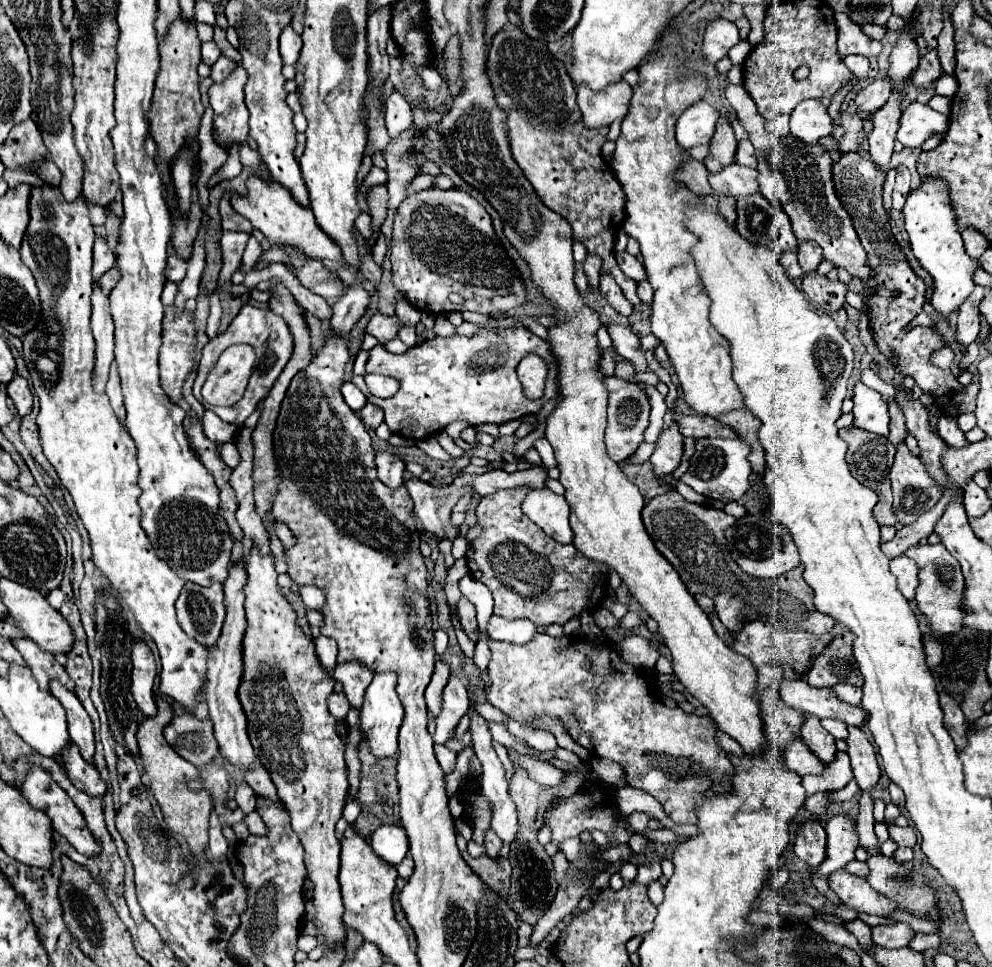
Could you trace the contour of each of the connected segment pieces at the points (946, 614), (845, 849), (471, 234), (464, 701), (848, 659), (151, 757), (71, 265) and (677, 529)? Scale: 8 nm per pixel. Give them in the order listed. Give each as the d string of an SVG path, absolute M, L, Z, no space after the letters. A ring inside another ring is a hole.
M916 544L904 552L908 558L912 558L920 572L918 572L918 588L916 588L916 604L920 612L928 618L934 632L940 634L954 634L962 628L964 610L960 608L962 592L964 592L964 576L960 570L960 564L950 552L944 548L944 544Z
M846 814L832 816L826 822L826 862L820 864L818 874L812 876L812 882L817 891L828 898L834 906L842 906L840 898L829 889L827 880L824 880L830 872L844 868L848 862L854 860L854 850L858 848L858 836L856 836L856 826L850 822Z
M428 188L402 200L394 218L392 242L390 242L390 262L392 262L392 282L394 288L420 312L446 314L452 310L464 312L510 312L526 302L524 284L518 278L512 260L506 256L498 236L494 234L488 212L480 202L468 196L464 190L438 190ZM448 294L460 294L464 304L448 304Z
M452 676L448 686L444 688L444 706L442 712L436 716L436 732L434 732L434 742L446 744L450 738L456 734L456 726L460 724L462 716L470 708L470 698L466 692L466 686Z
M842 632L834 638L834 642L824 648L824 652L814 660L814 666L806 674L806 682L810 686L822 686L822 670L828 670L828 680L826 684L836 684L836 682L848 682L852 686L862 686L864 678L860 676L856 668L856 658L852 656L852 632Z
M156 696L156 706L158 706L158 714L152 718L144 718L138 726L136 738L138 738L138 746L140 746L140 758L144 762L146 774L150 778L150 788L162 808L168 828L176 834L182 834L194 854L202 854L208 846L208 816L212 810L212 800L208 798L208 792L190 790L188 780L198 778L198 768L192 766L190 762L186 762L182 756L178 756L176 750L172 746L168 746L164 740L162 730L172 720L172 714L174 714L170 702Z
M50 186L32 188L32 196L30 196L30 224L28 224L28 228L26 228L26 234L24 234L24 240L22 240L22 246L20 246L20 256L22 256L22 262L32 270L32 274L34 274L34 278L36 278L36 286L38 286L38 290L40 290L42 316L40 316L40 324L36 324L36 328L34 328L32 332L28 332L28 336L22 338L22 344L24 344L24 354L26 354L26 368L30 370L30 376L32 376L32 380L34 380L34 390L36 390L38 400L40 400L40 412L38 412L38 418L36 418L38 428L40 428L40 442L42 442L42 448L44 448L44 456L46 456L46 458L50 460L50 464L56 468L56 472L58 472L62 484L64 484L66 490L72 494L72 500L74 500L74 504L76 504L76 512L78 512L78 516L82 518L82 522L84 522L84 526L86 526L86 530L88 530L88 534L90 534L92 552L94 552L94 564L96 564L96 566L98 566L98 568L110 578L110 584L112 584L114 590L118 590L120 600L122 600L124 604L130 606L130 610L132 610L132 614L136 616L136 620L138 620L138 624L142 626L142 630L144 630L148 636L152 636L152 640L154 640L156 646L158 646L158 652L160 652L160 658L162 658L162 672L160 672L162 682L160 682L160 690L162 690L166 696L174 698L176 702L180 702L180 704L184 704L184 706L194 706L194 704L196 704L196 694L198 694L200 686L206 682L206 660L208 660L208 648L204 648L204 646L198 644L196 640L190 640L190 638L182 632L182 628L180 628L180 624L178 624L178 620L176 620L174 604L176 604L176 600L178 600L178 596L180 596L180 590L182 590L182 586L184 586L184 580L178 578L178 576L168 568L168 564L164 564L164 562L156 556L156 552L154 552L154 548L152 548L152 544L150 544L146 532L144 532L142 526L140 526L140 506L138 506L138 498L140 498L140 494L142 494L142 488L138 486L138 472L140 472L140 470L138 470L138 464L136 464L136 446L134 446L134 440L132 440L132 436L128 434L128 430L120 424L118 416L114 414L114 410L112 410L112 406L110 406L110 402L108 402L108 396L106 396L106 394L98 394L98 392L94 390L94 386L92 386L92 366L94 366L94 360L96 360L96 354L94 354L96 344L94 344L94 336L92 336L92 330L90 330L90 314L92 314L92 306L90 306L90 294L92 294L92 244L94 244L94 238L96 238L96 234L94 234L94 226L90 224L88 208L86 208L86 204L84 204L82 198L78 198L76 202L66 202L64 196L62 196L62 192L60 192L58 188L50 188Z
M672 490L652 498L642 510L642 520L646 532L654 540L654 546L678 570L688 592L702 592L710 596L716 604L718 618L730 632L740 630L744 620L762 620L768 624L784 626L790 630L806 630L812 634L826 634L838 624L836 620L814 608L812 588L808 588L802 578L802 566L794 568L786 576L778 576L772 580L752 578L742 572L730 556L724 538L724 530L730 528L736 518L728 516L724 510L686 502L678 492Z

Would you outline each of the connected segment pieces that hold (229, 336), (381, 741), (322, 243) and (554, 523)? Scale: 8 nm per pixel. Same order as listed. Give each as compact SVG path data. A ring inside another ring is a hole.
M244 304L242 310L238 312L238 316L232 320L232 324L226 328L226 332L218 334L216 338L212 338L206 348L202 350L202 360L200 360L200 366L198 366L198 376L196 376L196 382L194 382L194 396L198 398L198 402L204 404L204 408L216 412L224 422L230 422L230 424L236 424L236 426L242 426L244 420L256 410L256 404L260 400L264 400L270 392L270 388L274 386L276 378L280 376L280 372L284 370L286 362L290 360L292 356L292 350L294 350L294 340L292 340L292 334L288 330L288 324L276 316L272 310L260 310L260 308L254 308L250 304ZM232 344L250 344L254 346L254 352L256 352L256 364L254 364L254 370L252 370L252 376L250 376L250 382L248 382L248 388L242 396L240 402L236 402L234 406L226 406L226 408L220 408L220 406L210 406L204 402L202 394L200 394L200 388L208 376L208 372L214 368L214 364L218 362L218 356Z
M392 672L374 674L372 684L366 690L364 706L360 710L358 724L360 724L360 730L364 732L364 738L366 738L366 744L370 746L370 752L376 758L388 758L398 752L398 730L402 724L404 710L402 710L402 704L400 704L400 698L398 698L394 686L396 686L396 674L392 674Z
M252 176L246 184L248 184L246 198L240 194L234 194L230 200L232 208L244 218L248 218L252 226L260 230L272 244L280 244L280 246L292 244L292 248L300 248L300 252L304 252L308 258L328 258L344 264L344 260L340 260L340 248L336 248L336 244L332 244L332 240L328 240L324 232L320 232L316 218L312 216L312 210L300 208L296 200L288 196L288 190L282 184L264 182L258 176Z
M548 488L532 490L522 504L522 512L556 542L572 542L572 528L568 524L570 506L564 496L558 496Z

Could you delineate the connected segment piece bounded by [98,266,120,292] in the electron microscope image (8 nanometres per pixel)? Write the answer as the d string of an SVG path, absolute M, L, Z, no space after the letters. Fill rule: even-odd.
M116 266L114 268L110 268L98 282L102 284L102 290L104 292L110 292L114 286L116 286L116 280L120 278L120 272L116 272Z

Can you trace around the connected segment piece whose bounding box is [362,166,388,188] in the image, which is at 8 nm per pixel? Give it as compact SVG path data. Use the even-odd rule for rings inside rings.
M372 168L370 170L370 174L366 176L366 180L362 183L364 188L369 188L372 184L386 184L388 182L388 174L384 172L384 170L380 170L380 168Z

